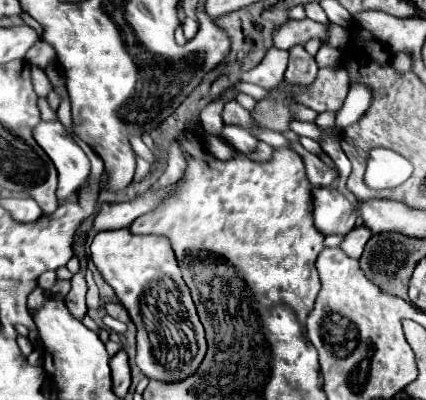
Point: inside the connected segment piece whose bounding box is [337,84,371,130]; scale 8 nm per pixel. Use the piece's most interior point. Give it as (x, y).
(358, 100)

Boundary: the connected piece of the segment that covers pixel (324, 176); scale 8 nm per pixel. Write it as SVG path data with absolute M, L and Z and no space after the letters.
M291 142L291 150L301 156L303 164L307 168L307 178L313 186L321 186L321 184L323 186L335 186L337 184L339 174L335 170L329 170L327 166L323 166L323 162L315 154L307 152L299 142Z

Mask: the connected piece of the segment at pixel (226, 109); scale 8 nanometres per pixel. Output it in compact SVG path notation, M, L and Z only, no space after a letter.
M227 102L223 106L223 122L225 124L235 124L235 126L243 126L247 130L253 128L253 122L251 122L251 116L245 108L241 108L237 102Z

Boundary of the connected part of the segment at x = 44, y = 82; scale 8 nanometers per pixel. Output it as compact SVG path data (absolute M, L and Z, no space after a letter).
M31 66L31 78L33 78L33 88L37 92L37 96L47 96L43 94L43 90L51 90L49 78L45 76L45 72L39 66Z

